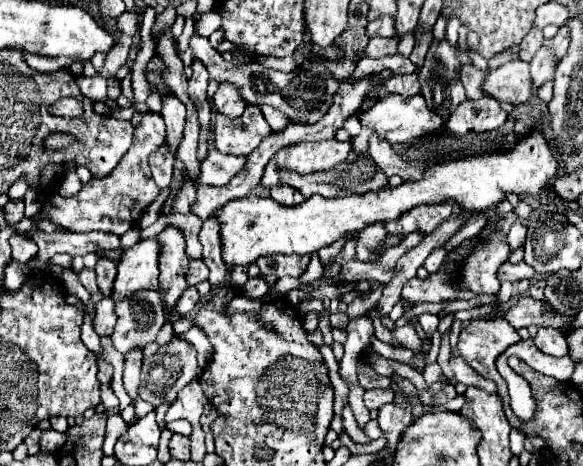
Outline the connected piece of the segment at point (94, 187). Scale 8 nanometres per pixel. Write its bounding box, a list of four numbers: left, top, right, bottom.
[43,113,165,235]

